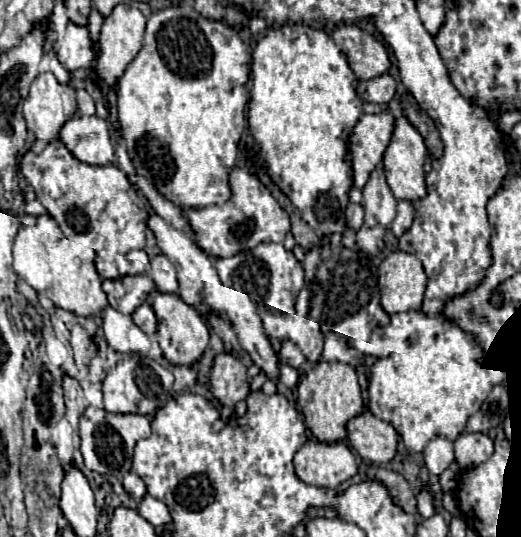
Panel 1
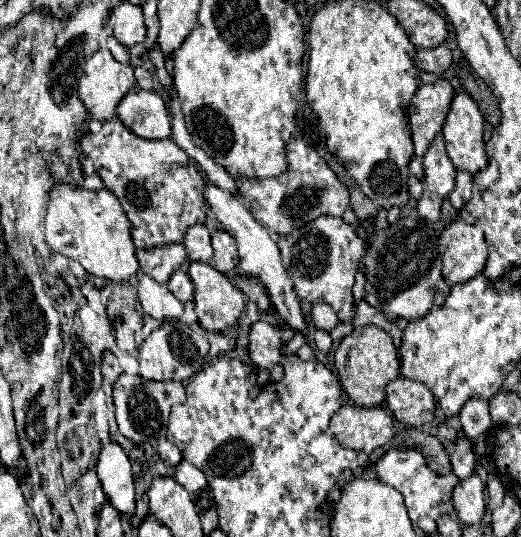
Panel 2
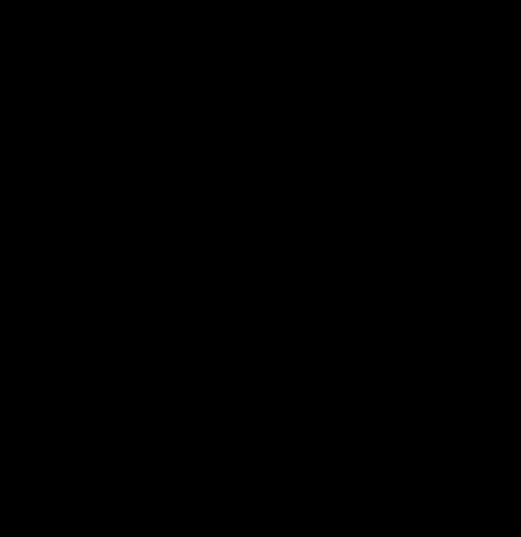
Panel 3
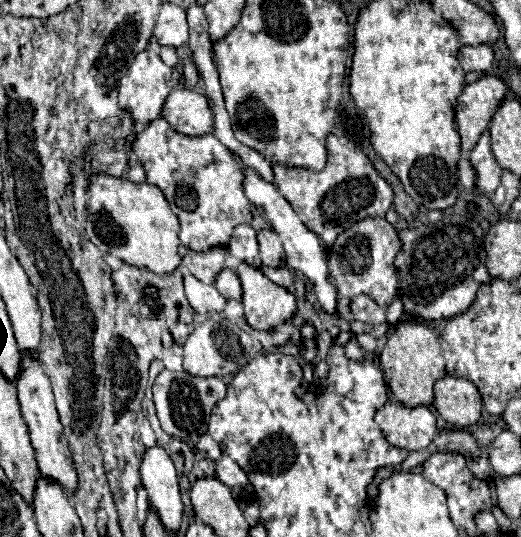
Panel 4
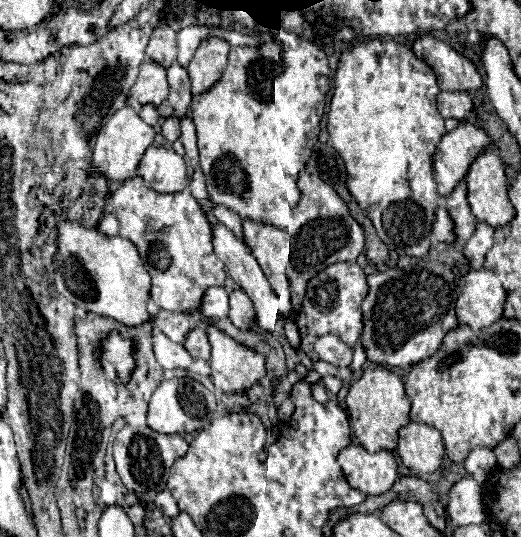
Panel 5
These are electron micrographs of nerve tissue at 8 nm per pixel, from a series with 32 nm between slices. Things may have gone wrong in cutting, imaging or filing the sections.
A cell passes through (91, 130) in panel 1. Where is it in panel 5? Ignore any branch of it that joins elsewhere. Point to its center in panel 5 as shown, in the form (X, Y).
(163, 168)

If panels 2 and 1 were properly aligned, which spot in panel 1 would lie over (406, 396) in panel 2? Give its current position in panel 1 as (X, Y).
(370, 433)

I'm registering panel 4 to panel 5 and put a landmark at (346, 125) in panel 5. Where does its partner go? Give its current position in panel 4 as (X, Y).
(367, 83)

